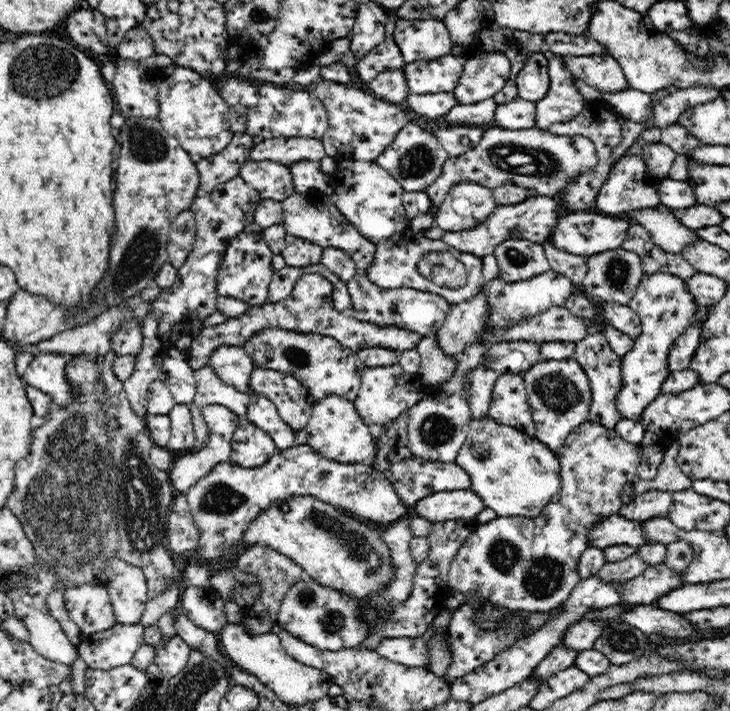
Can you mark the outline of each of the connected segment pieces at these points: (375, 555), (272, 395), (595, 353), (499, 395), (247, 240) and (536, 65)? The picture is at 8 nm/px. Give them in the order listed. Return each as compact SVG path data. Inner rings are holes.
M292 496L286 500L276 500L268 510L264 510L256 520L249 524L248 530L242 537L243 544L252 546L266 543L266 546L291 558L305 571L305 575L311 576L322 586L333 588L338 592L349 594L357 600L364 600L366 596L378 594L382 586L388 586L394 580L392 569L392 557L388 550L388 544L382 539L383 531L352 517L352 514L332 506L323 500L313 496Z
M254 367L249 390L268 397L277 406L279 415L289 428L298 431L308 426L317 400L296 377L277 370Z
M593 330L584 340L575 343L572 357L583 367L590 381L592 402L589 408L588 421L592 424L600 424L606 429L614 429L616 424L622 420L614 404L614 398L622 386L621 356L612 350L603 331Z
M521 373L494 375L489 416L500 425L512 426L535 436L535 423Z
M255 223L248 224L242 232L228 241L216 278L219 296L237 298L250 307L268 302L269 285L275 272L270 265L273 252L265 241L264 229Z
M534 53L515 76L518 98L535 103L547 95L550 77L547 71L549 60L543 53Z

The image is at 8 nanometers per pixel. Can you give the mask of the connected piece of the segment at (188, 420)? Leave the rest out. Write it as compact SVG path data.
M176 403L167 415L171 421L171 437L164 447L169 451L192 448L195 432L189 405Z

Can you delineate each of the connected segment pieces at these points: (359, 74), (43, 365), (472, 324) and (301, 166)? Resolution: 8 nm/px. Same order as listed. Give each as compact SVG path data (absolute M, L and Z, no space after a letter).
M393 36L386 37L384 43L377 44L364 58L358 60L355 65L355 78L362 83L369 83L386 70L403 68L406 62L400 49Z
M39 354L28 364L21 378L26 385L50 394L54 404L68 405L77 397L65 371L72 357L69 354Z
M482 292L470 300L451 306L444 324L435 332L436 344L446 356L457 356L465 347L478 341L478 334L486 329L489 306Z
M302 160L289 166L294 182L294 193L319 193L329 197L333 192L332 174L320 171L319 162Z

